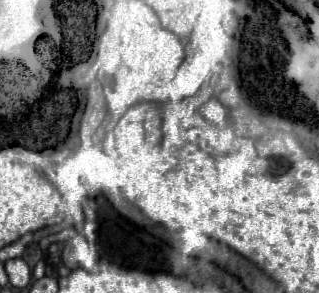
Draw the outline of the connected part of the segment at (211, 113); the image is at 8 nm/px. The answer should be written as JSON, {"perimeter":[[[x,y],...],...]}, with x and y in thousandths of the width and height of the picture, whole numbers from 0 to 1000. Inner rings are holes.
{"perimeter":[[[649,341],[649,348],[630,362],[630,389],[636,389],[661,423],[680,423],[680,430],[705,430],[705,423],[712,423],[712,375],[705,375],[680,341]]]}

